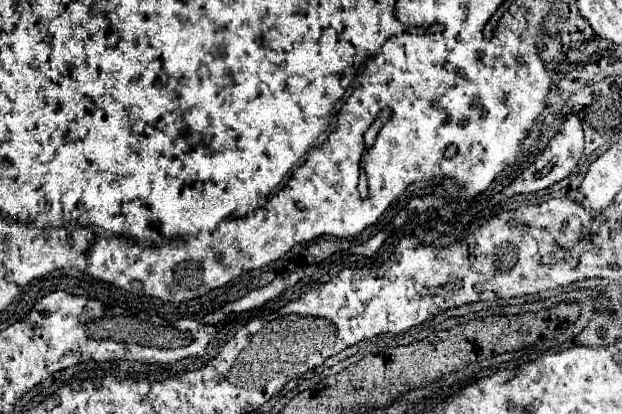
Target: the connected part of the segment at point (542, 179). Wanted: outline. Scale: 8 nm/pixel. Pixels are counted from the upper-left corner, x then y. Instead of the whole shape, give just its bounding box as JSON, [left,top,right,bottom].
[506,114,584,194]

